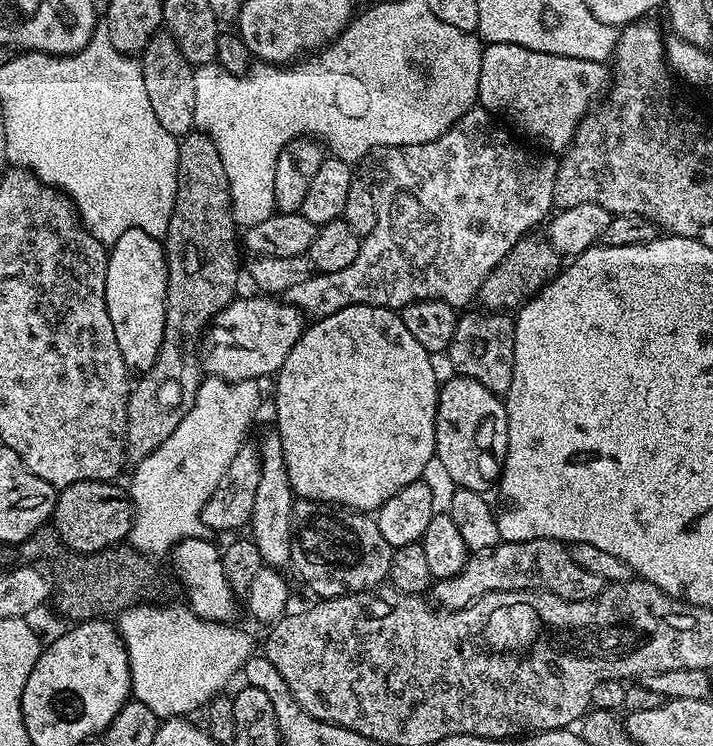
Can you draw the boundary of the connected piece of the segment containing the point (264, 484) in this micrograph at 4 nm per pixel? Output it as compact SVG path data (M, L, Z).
M268 430L258 440L261 458L261 477L258 494L255 495L254 512L250 523L250 539L258 546L265 565L270 568L287 569L292 563L292 506L294 493L290 486L290 474L286 474L286 462L282 454L280 435Z

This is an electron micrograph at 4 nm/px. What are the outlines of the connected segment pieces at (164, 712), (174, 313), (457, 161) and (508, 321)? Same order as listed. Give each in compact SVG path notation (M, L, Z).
M145 602L143 604L137 604L134 608L128 608L125 612L121 612L118 617L118 627L120 630L120 636L124 639L124 645L128 651L128 661L130 662L130 678L132 679L132 696L138 701L142 702L146 706L150 706L150 710L154 710L154 714L158 718L184 718L192 712L195 708L203 709L208 703L212 701L212 697L223 693L224 688L232 680L232 675L239 673L243 669L244 664L251 659L254 655L254 649L252 649L252 640L244 632L239 632L238 629L232 628L236 626L229 626L228 624L216 624L213 620L204 620L191 608L180 604L164 604L161 608L151 608L151 603Z
M193 130L179 141L180 157L178 158L178 174L176 175L176 197L174 210L170 214L170 222L166 226L166 234L162 237L164 245L164 261L166 262L166 322L162 334L162 346L154 360L154 366L139 377L140 380L131 385L126 406L126 434L124 435L124 451L132 462L145 460L174 430L178 430L178 422L186 418L190 406L194 406L194 398L198 398L202 379L202 361L200 350L204 333L208 331L212 317L220 313L226 305L237 299L236 287L240 284L242 268L236 265L236 244L238 248L238 227L231 212L230 184L227 181L226 169L218 147L206 133Z
M474 106L470 110L466 110L466 114L462 114L462 118L458 118L458 122L454 122L452 128L430 142L415 144L414 146L377 148L375 152L369 152L366 157L366 165L368 164L366 180L371 185L374 202L378 206L378 222L374 226L374 230L370 235L361 239L358 258L354 258L354 262L350 262L350 266L333 272L321 272L313 275L311 280L302 282L302 286L294 286L294 290L286 293L287 303L296 305L301 312L312 318L329 316L346 306L354 306L355 304L369 304L379 308L399 310L415 300L441 300L454 309L467 309L471 305L468 303L473 303L476 300L476 292L482 286L484 279L490 274L490 270L494 270L494 266L498 266L498 262L502 262L502 258L506 258L506 254L523 236L529 235L535 229L532 228L535 224L541 223L540 225L543 225L549 219L554 208L552 195L554 194L554 182L556 181L557 157L552 154L535 156L534 153L527 152L507 132L509 129L503 123L500 123L501 125L496 123L500 122L487 108Z
M465 311L457 319L452 347L446 353L447 359L452 359L459 375L474 378L474 382L482 382L482 386L486 386L486 390L495 396L507 397L510 382L514 378L515 319L502 312L472 311Z

